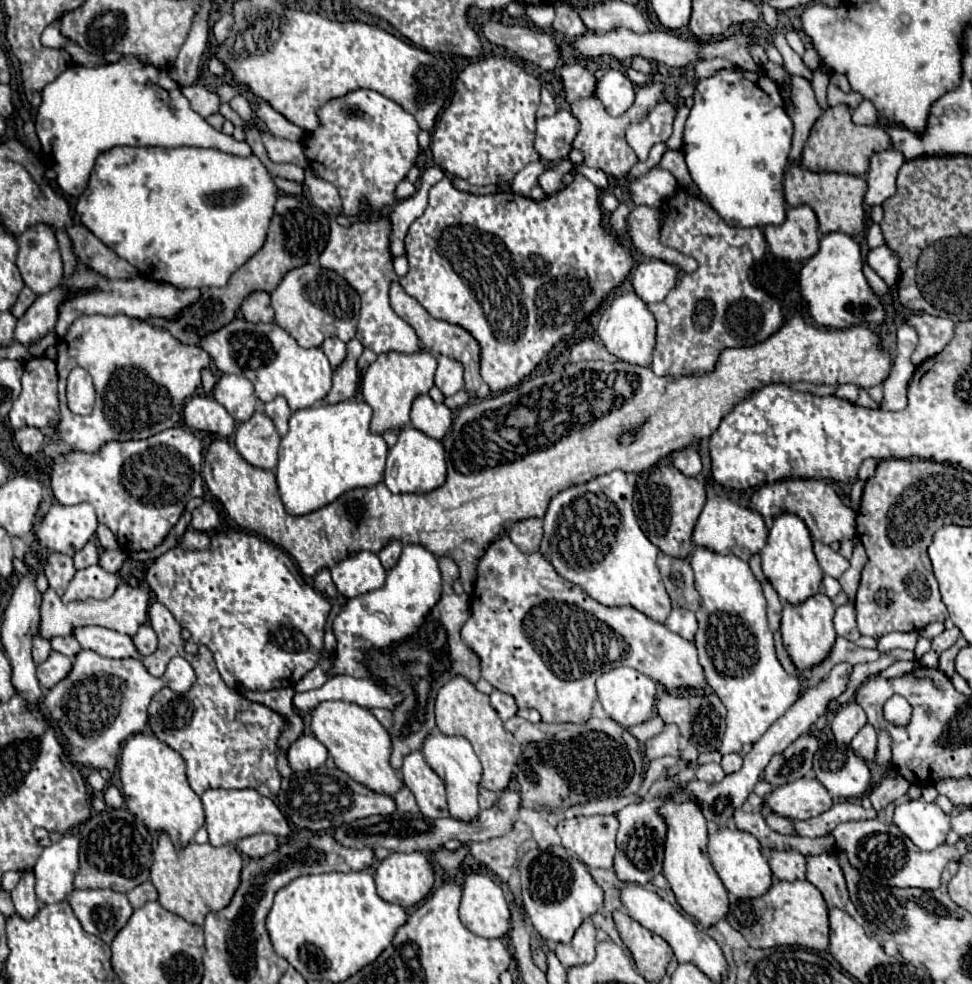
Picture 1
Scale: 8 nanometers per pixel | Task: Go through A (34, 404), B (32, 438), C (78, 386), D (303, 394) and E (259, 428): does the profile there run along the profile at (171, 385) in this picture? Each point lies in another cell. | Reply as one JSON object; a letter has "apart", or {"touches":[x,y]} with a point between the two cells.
{"A":{"touches":[57,391]},"B":{"touches":[42,444]},"C":{"touches":[93,386]},"D":{"touches":[205,352]},"E":"apart"}

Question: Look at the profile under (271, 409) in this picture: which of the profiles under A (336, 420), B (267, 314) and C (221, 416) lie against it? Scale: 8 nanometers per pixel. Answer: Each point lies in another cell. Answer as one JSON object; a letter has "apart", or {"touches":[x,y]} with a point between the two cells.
{"A":{"touches":[288,425]},"B":"apart","C":"apart"}

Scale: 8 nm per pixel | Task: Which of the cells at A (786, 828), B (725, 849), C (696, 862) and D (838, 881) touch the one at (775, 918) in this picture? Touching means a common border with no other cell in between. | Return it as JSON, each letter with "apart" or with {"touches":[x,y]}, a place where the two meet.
{"A":"apart","B":{"touches":[751,898]},"C":{"touches":[729,906]},"D":{"touches":[819,892]}}

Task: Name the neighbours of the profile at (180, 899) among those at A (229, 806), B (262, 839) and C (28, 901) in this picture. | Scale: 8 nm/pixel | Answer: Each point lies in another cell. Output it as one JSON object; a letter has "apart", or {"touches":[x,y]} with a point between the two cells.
{"A":{"touches":[221,845]},"B":{"touches":[239,851]},"C":"apart"}

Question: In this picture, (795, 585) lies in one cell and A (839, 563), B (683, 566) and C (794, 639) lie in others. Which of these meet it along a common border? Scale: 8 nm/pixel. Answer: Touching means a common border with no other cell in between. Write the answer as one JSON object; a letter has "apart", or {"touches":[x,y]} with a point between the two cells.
{"A":{"touches":[817,559]},"B":"apart","C":{"touches":[804,600]}}

